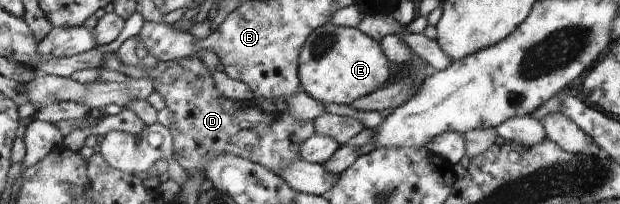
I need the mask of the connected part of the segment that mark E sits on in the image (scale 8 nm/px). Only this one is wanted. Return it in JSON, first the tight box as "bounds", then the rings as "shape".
{"bounds":[299,25,391,104],"shape":[[[323,25],[307,37],[302,47],[299,62],[299,78],[303,90],[315,100],[324,104],[349,104],[358,98],[374,93],[379,84],[385,86],[391,68],[386,53],[373,40],[358,28]]]}

